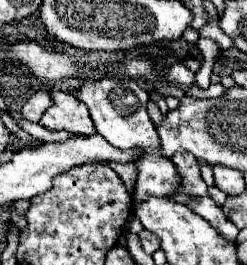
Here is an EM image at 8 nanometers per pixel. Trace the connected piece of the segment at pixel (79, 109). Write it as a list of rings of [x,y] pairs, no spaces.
[[[50,92],[50,94],[54,98],[54,104],[48,108],[48,112],[40,120],[40,124],[46,130],[52,130],[52,132],[66,130],[78,136],[96,134],[88,108],[80,100],[76,100],[70,92]]]

